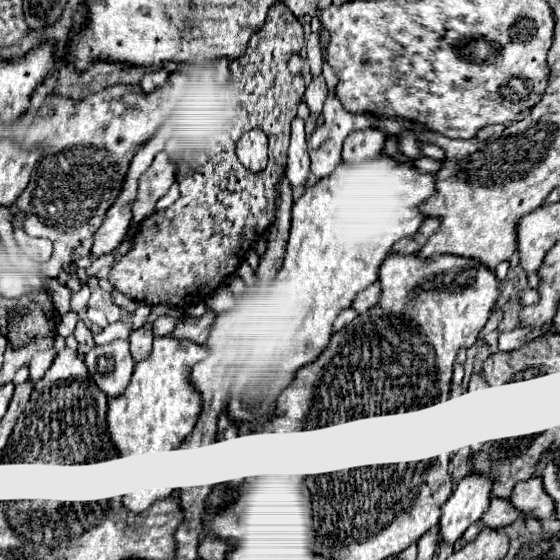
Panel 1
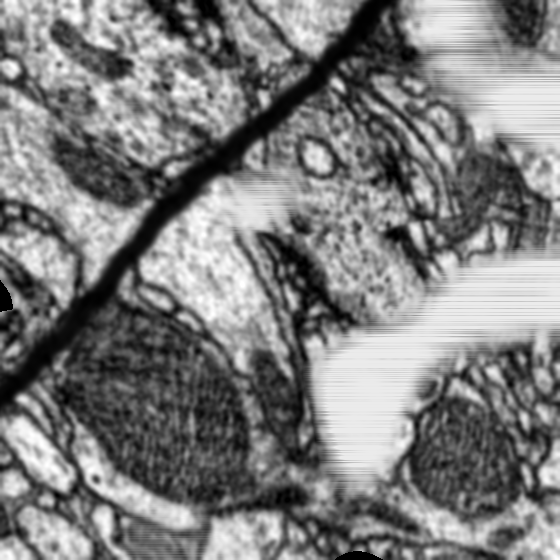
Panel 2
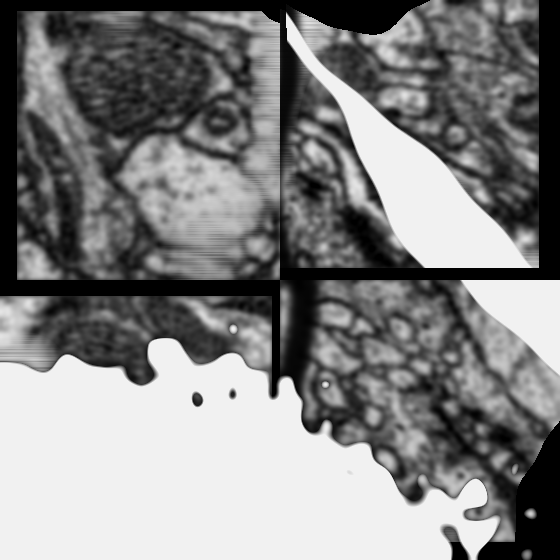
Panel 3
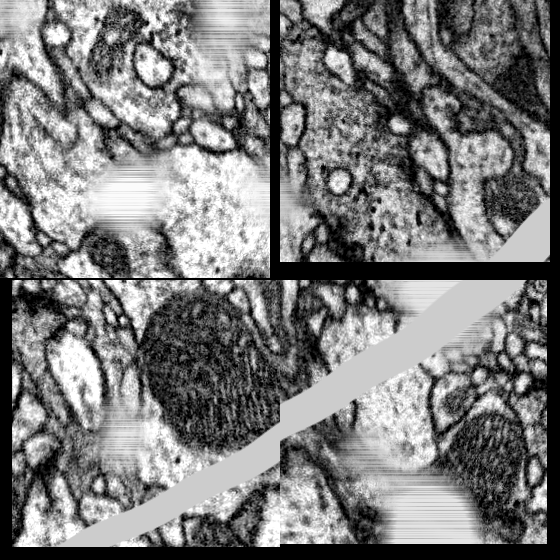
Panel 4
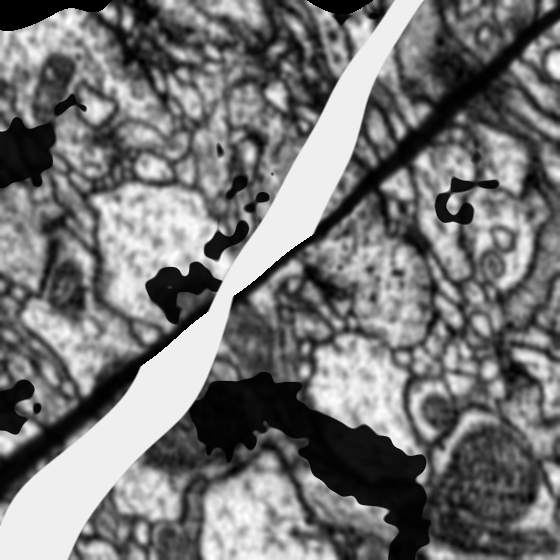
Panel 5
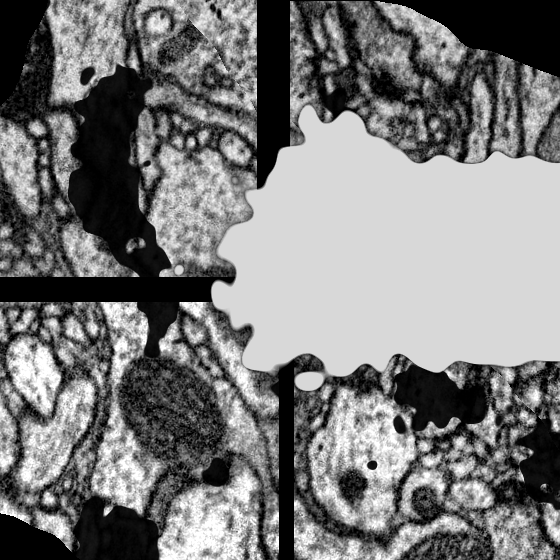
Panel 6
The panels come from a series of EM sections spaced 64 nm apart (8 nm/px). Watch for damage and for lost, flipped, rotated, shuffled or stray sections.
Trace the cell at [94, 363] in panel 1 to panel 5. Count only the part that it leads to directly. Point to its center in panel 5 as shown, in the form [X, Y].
[431, 406]

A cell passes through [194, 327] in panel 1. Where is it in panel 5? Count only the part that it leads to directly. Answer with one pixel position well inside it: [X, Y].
[308, 325]

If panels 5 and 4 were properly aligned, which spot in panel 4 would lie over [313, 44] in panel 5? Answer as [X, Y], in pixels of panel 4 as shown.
[372, 13]

